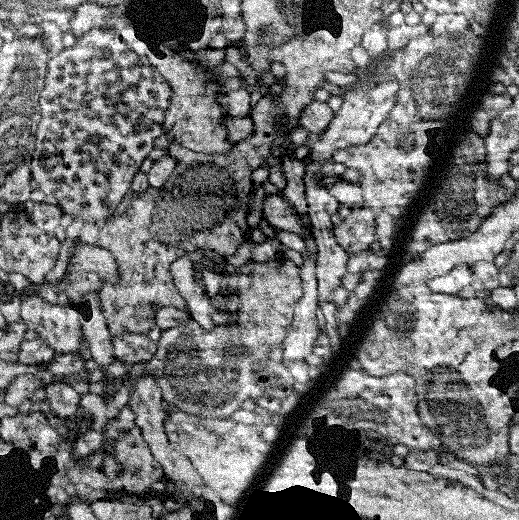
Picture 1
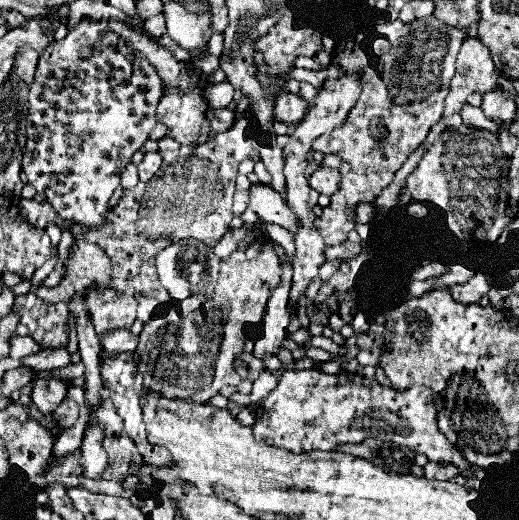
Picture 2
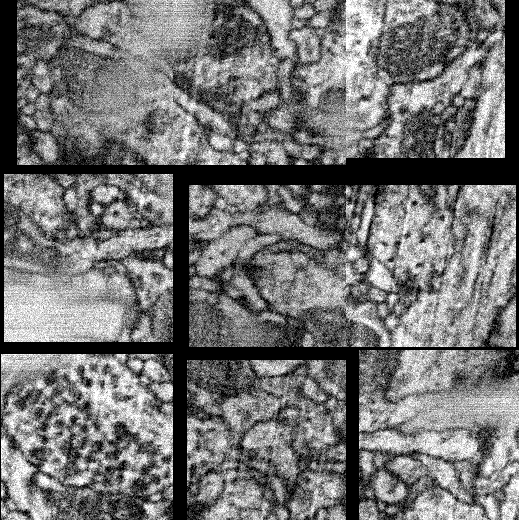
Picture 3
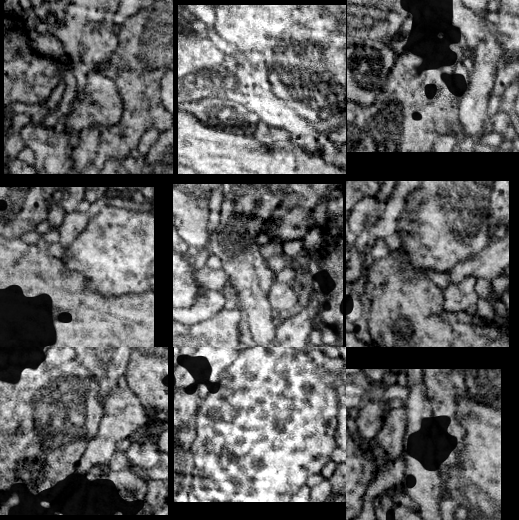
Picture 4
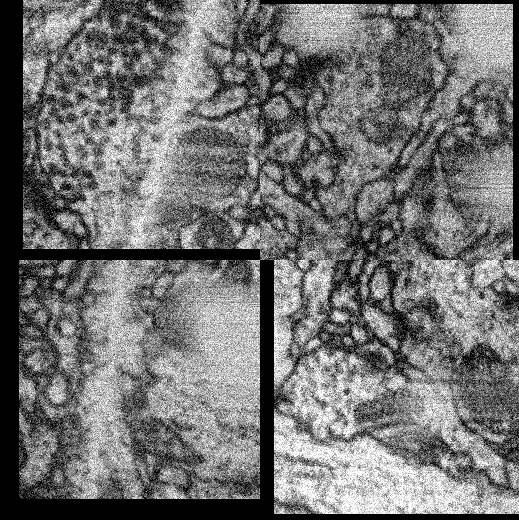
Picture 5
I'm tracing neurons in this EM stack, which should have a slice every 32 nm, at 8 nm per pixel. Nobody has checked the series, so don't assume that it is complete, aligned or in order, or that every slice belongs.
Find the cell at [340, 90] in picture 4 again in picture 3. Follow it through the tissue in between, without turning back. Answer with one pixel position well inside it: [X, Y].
[370, 32]

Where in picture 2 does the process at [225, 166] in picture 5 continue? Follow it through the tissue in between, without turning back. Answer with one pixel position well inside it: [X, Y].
[192, 197]

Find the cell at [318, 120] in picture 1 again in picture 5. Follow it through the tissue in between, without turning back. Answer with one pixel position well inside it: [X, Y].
[277, 109]

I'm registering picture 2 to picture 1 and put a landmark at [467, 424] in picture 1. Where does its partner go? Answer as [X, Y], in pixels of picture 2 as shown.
[484, 432]

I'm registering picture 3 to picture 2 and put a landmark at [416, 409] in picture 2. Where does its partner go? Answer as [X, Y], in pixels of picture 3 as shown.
[407, 101]

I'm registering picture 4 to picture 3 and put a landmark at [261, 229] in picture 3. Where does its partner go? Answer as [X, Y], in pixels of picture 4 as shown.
[474, 48]

